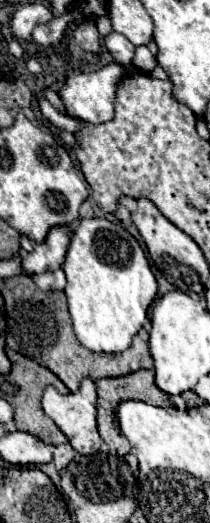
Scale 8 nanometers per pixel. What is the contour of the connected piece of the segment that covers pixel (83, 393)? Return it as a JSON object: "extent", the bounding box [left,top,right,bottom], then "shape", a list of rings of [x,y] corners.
{"extent":[42,378,102,456],"shape":[[[90,378],[82,380],[82,386],[76,394],[72,394],[72,392],[58,394],[52,386],[48,386],[44,390],[44,396],[42,396],[42,408],[54,420],[54,424],[62,430],[62,434],[68,438],[68,442],[72,444],[72,448],[78,454],[90,456],[90,454],[96,454],[100,450],[102,438],[100,438],[98,428],[96,428],[96,386]]]}

